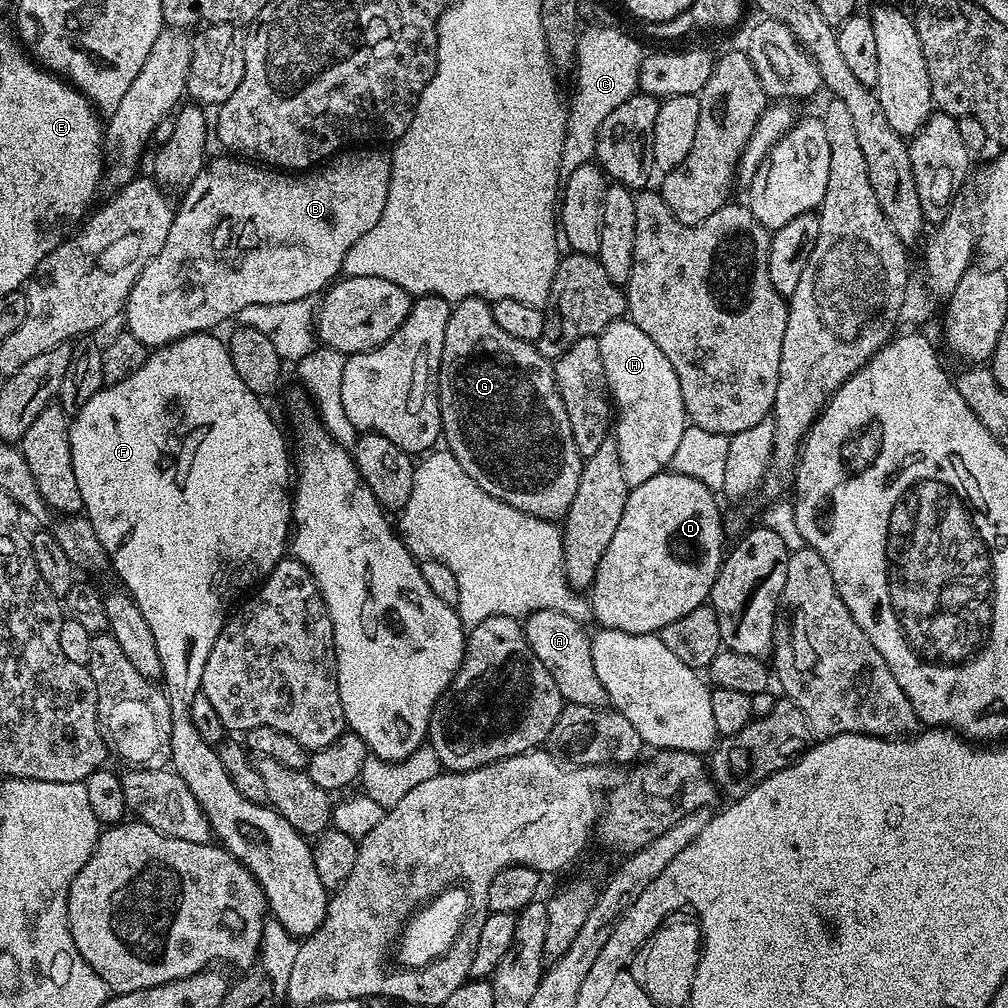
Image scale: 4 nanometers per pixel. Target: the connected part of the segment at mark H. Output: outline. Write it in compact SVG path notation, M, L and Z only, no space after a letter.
M631 319L615 320L599 337L602 363L608 379L611 403L614 405L614 435L618 442L618 458L622 458L622 474L626 474L629 486L650 482L659 472L665 471L674 458L674 449L682 439L686 427L682 390L678 386L678 374L670 366L670 358L650 342L642 330Z

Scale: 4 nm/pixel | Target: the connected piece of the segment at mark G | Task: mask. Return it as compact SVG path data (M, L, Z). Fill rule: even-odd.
M471 296L471 297L470 297L470 298L466 298L466 299L465 299L465 300L461 300L461 301L459 301L459 303L457 303L457 304L456 304L456 305L455 305L455 307L453 307L453 310L452 310L452 313L451 313L451 314L450 314L450 322L446 322L446 330L445 330L445 331L444 331L444 341L443 341L443 342L442 342L442 358L441 358L441 359L440 359L440 377L439 377L439 378L438 378L438 386L439 386L439 387L440 387L440 426L441 426L441 429L442 429L442 440L443 440L443 443L445 443L445 442L446 442L446 443L448 443L448 444L445 444L445 445L446 445L446 448L447 448L447 451L449 451L449 452L452 452L452 453L453 453L453 454L454 454L454 458L458 458L458 462L459 462L459 463L460 463L460 465L461 465L461 466L462 466L462 470L466 470L466 474L470 474L470 478L474 478L474 482L478 482L478 486L482 486L482 490L486 490L486 494L490 494L490 495L491 495L491 496L493 496L493 497L494 497L494 498L498 498L498 499L499 499L499 500L501 500L501 501L502 501L502 502L506 502L506 503L507 503L507 504L509 504L509 505L510 505L510 506L514 506L514 507L515 507L515 508L517 508L517 509L518 509L518 510L522 510L522 511L523 511L523 512L525 512L525 513L526 513L526 514L530 514L530 515L531 515L531 516L537 516L537 517L538 517L538 518L539 518L539 520L550 520L550 521L553 521L553 522L556 522L556 521L559 521L559 520L560 520L560 519L561 519L561 518L563 518L563 517L565 517L565 516L567 516L567 515L568 515L568 508L569 508L569 507L570 507L570 505L572 505L572 503L573 503L573 502L574 502L574 494L578 494L578 478L579 478L579 477L580 477L580 475L581 475L581 474L582 474L582 466L583 466L583 465L584 465L584 460L583 460L583 459L582 459L582 457L581 457L581 455L580 455L580 452L579 452L579 446L578 446L578 445L576 445L576 444L575 444L575 442L574 442L574 434L573 434L573 433L572 433L572 432L571 432L571 420L570 420L570 418L569 418L569 417L568 417L568 416L567 416L567 408L566 408L566 406L564 406L564 405L563 405L563 402L562 402L562 398L561 398L561 397L560 397L560 396L559 396L559 391L558 391L558 390L557 390L557 388L556 388L556 370L555 370L555 367L554 367L554 364L553 364L553 361L550 361L550 360L548 360L548 359L547 359L547 358L545 358L545 356L543 356L543 355L542 355L542 353L540 353L540 352L539 352L539 350L537 350L537 349L536 349L536 346L535 346L535 344L531 344L531 343L530 343L530 342L526 342L526 341L525 341L525 340L523 340L523 339L522 339L522 338L514 338L514 337L513 337L513 336L511 336L511 334L506 334L506 330L502 330L502 326L498 326L498 322L497 322L497 321L496 321L496 319L495 319L495 318L494 318L494 314L493 314L493 313L492 313L492 304L491 304L491 303L489 303L489 301L487 301L487 300L485 300L485 299L483 299L483 298L481 298L481 297L479 297L479 296ZM464 416L528 416L528 420L524 420L524 424L532 424L532 428L528 428L528 444L524 444L524 448L516 448L516 446L517 446L517 443L516 443L516 442L515 442L515 440L514 440L514 439L513 439L513 438L512 438L512 439L509 439L509 437L508 437L508 436L507 436L507 438L506 438L506 437L504 437L504 436L500 436L500 435L502 435L502 434L505 434L505 432L506 432L506 428L505 428L505 427L504 427L504 426L502 426L502 425L486 425L486 426L484 426L484 427L483 427L483 429L481 429L481 430L480 430L480 431L478 431L478 432L472 432L472 436L478 436L478 437L479 437L479 438L480 438L480 439L478 439L478 440L472 440L472 448L464 448Z

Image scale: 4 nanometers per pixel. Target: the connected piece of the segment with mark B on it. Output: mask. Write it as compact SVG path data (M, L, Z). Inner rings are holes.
M360 146L355 150L344 150L331 157L319 170L304 170L299 174L293 174L288 170L277 170L271 166L261 166L256 162L249 162L244 158L233 158L228 154L220 154L220 157L209 159L204 165L198 178L183 193L184 201L178 204L172 217L170 234L166 234L166 243L162 250L138 274L138 282L128 295L128 303L124 305L123 319L128 319L127 331L138 338L145 348L155 350L174 342L183 336L189 336L195 332L212 332L219 324L224 324L228 319L239 317L246 306L258 306L259 304L281 304L282 302L294 302L299 305L307 296L323 293L329 287L330 282L335 281L341 275L346 250L356 247L359 240L374 230L378 218L382 218L382 210L386 210L386 194L390 194L390 170L392 169L392 157L387 151L376 146Z

